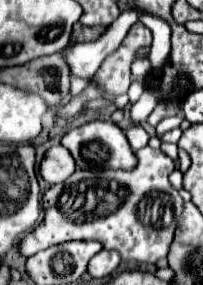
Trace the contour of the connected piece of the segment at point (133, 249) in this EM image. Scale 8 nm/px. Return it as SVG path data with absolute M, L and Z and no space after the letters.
M143 147L135 151L137 167L131 171L89 171L77 169L63 185L53 185L43 195L45 219L43 223L31 231L21 243L19 251L25 257L35 255L51 245L59 245L65 241L99 241L105 249L115 249L121 253L121 259L155 263L157 259L167 257L169 243L173 241L173 231L177 227L177 217L183 211L183 199L177 189L169 183L169 173L175 169L173 159L169 159L161 149Z

